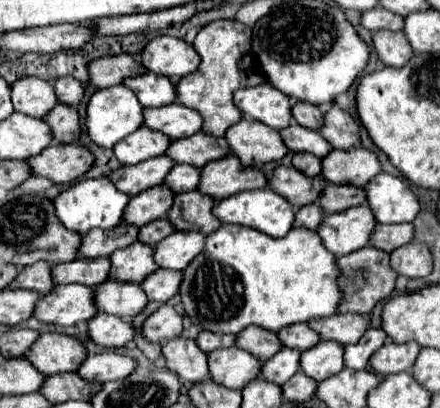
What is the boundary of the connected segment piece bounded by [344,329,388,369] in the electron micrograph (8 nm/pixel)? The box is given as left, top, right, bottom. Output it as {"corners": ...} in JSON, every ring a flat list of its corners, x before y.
{"corners":[[368,329,366,335,356,345,346,345,344,363,350,369,366,369,370,357,386,343,386,333,382,329]]}

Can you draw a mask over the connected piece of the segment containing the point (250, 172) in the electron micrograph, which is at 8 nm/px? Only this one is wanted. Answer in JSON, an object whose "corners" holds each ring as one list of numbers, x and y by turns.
{"corners":[[226,155,218,161,210,161,202,169,202,183,198,185,198,191,220,201,240,191,262,189,266,185,268,177,260,169,244,167,236,155]]}

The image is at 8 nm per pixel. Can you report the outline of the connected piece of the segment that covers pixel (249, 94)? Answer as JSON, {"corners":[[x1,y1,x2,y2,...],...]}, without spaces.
{"corners":[[270,83,238,89,234,93,234,103,246,117,262,121,278,131,292,123,292,99,276,87,270,87]]}

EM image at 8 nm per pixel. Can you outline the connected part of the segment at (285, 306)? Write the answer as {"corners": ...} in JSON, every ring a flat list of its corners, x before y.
{"corners":[[222,225,218,231,206,237,204,253,184,269,184,279,180,287,180,309,194,325,200,325,206,331,214,333,240,333,248,325,260,325,268,331,280,331,282,327,328,317,338,311,342,289,338,287,340,269,336,255,332,255,320,235,310,229,292,229,286,237,274,239,266,233,260,233,244,225]]}

